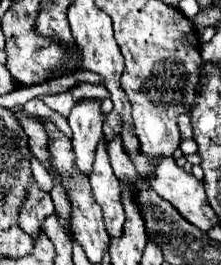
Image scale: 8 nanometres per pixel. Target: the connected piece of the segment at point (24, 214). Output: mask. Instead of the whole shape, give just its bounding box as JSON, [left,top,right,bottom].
[18,183,54,235]

